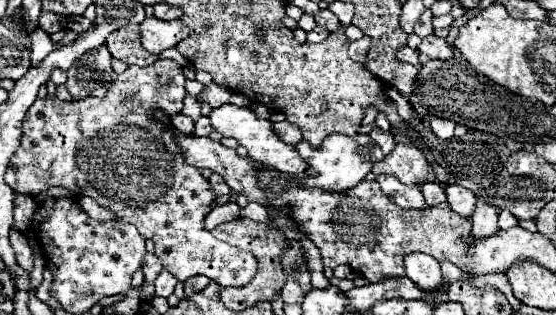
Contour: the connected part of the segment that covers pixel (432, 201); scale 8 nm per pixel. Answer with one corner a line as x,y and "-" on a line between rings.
427,181
421,185
421,193
427,201
427,205
439,205
445,201
445,187
437,181

